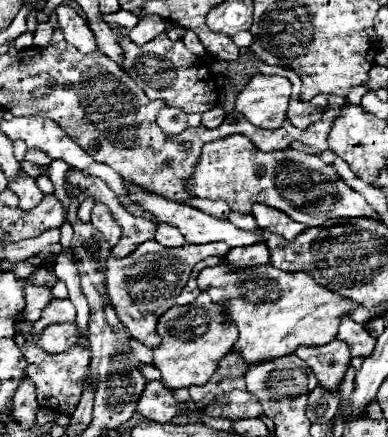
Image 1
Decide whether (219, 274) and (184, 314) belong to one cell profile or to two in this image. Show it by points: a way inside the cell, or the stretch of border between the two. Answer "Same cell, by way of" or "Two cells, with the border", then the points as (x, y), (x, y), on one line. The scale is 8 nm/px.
Two cells, with the border (202, 293), (208, 294), (211, 300), (221, 307), (221, 314), (224, 314), (229, 319), (229, 322), (232, 322), (237, 327), (239, 335)

